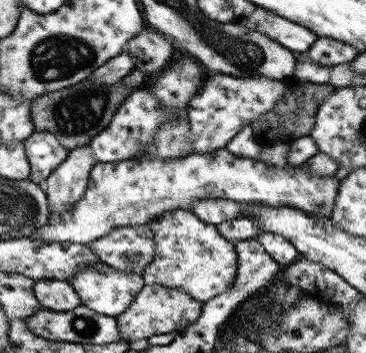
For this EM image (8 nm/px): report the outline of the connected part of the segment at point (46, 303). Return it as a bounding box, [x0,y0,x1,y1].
[34,279,83,311]

